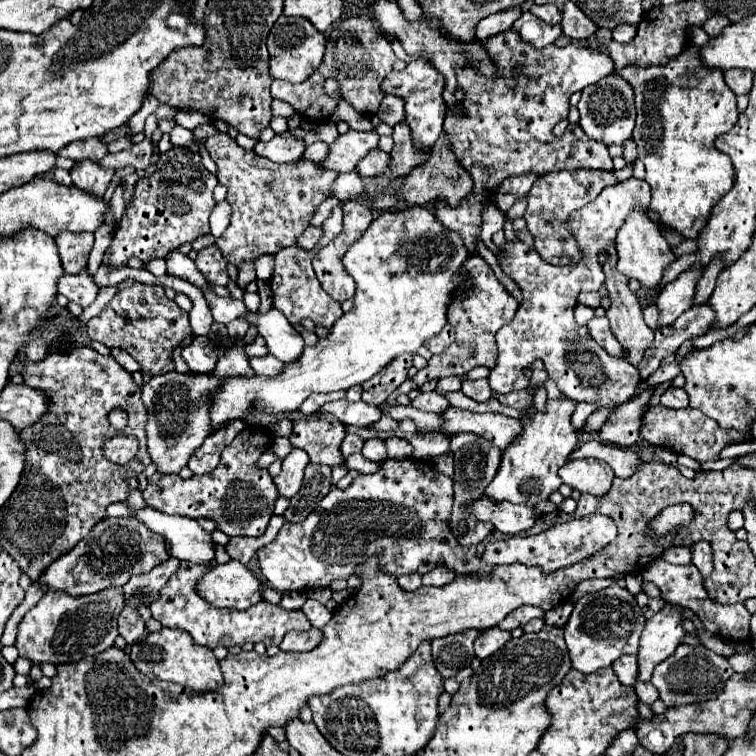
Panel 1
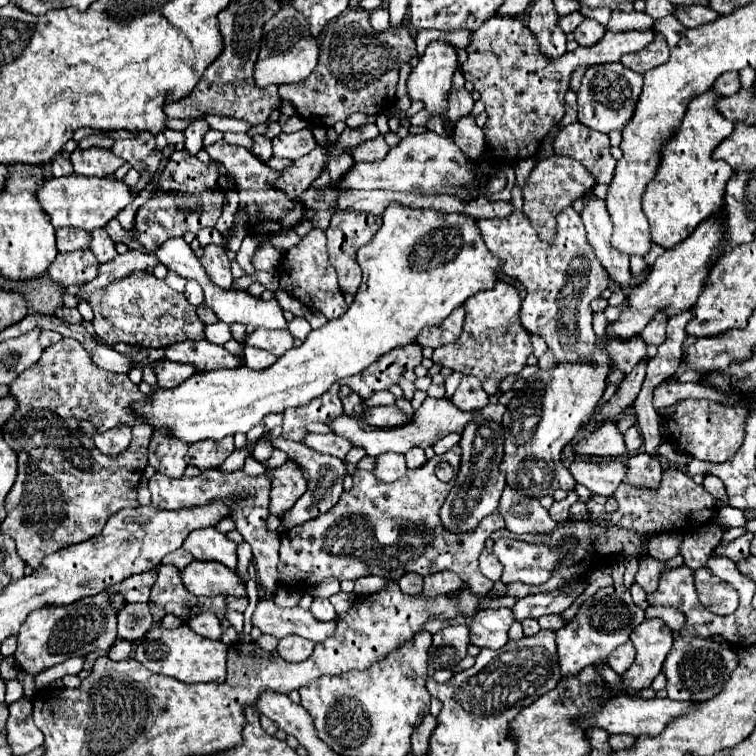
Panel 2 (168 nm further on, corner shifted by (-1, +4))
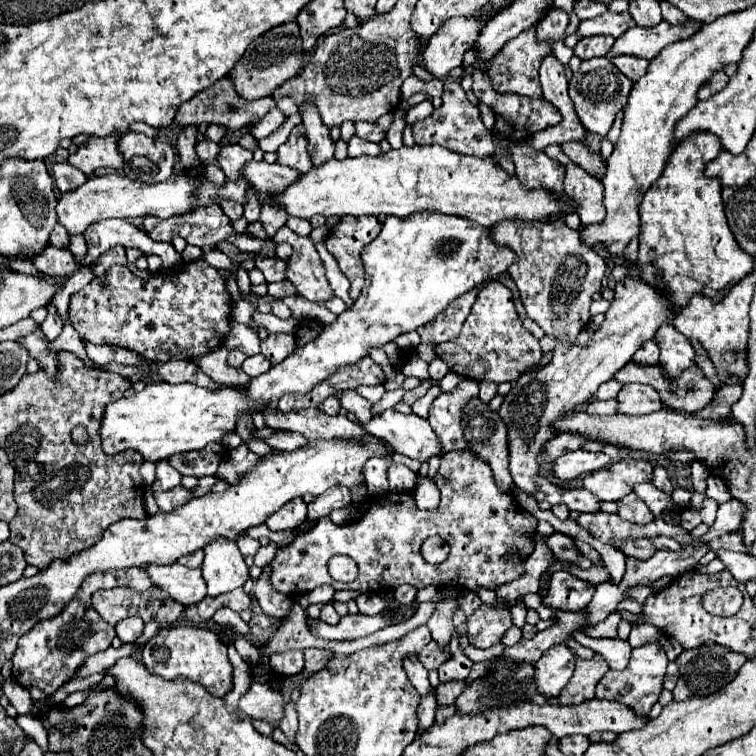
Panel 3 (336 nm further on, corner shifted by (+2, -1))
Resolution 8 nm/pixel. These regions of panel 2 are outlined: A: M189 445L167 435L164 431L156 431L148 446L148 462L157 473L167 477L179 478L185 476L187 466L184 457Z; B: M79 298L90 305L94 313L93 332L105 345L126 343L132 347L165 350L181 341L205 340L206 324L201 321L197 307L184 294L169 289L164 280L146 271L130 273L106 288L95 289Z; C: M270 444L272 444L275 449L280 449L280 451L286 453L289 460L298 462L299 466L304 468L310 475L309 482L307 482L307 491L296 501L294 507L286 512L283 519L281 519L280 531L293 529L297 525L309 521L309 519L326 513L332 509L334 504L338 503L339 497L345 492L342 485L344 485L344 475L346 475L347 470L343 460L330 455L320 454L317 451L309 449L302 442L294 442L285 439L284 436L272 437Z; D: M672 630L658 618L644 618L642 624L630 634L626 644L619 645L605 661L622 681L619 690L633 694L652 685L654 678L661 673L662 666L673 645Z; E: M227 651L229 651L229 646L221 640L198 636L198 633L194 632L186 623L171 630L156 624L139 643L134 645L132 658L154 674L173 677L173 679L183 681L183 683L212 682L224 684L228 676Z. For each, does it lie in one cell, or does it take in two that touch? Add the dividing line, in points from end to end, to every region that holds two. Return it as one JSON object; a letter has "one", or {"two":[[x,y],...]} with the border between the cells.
{"A":"one","B":"one","C":"one","D":{"two":[[629,640],[635,650],[634,658],[631,664],[619,674]]},"E":"one"}

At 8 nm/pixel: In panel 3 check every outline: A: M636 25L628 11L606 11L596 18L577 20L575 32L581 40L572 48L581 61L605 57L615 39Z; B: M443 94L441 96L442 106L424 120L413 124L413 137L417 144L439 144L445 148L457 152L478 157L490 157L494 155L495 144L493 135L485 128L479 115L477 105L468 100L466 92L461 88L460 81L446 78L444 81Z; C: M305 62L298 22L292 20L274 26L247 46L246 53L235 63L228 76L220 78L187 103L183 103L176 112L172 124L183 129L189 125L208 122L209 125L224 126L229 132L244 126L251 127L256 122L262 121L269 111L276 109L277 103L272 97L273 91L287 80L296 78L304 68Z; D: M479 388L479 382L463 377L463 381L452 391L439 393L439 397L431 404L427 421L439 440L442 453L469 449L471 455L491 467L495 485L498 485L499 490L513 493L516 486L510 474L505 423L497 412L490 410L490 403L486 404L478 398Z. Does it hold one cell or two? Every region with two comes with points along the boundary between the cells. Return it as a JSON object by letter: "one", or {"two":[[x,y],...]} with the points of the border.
{"A":{"two":[[581,38],[588,35],[607,34],[614,39]]},"B":"one","C":{"two":[[228,75],[234,89],[241,96],[247,99],[271,97]]},"D":{"two":[[477,397],[475,396],[463,408],[460,419],[463,437],[468,448]]}}

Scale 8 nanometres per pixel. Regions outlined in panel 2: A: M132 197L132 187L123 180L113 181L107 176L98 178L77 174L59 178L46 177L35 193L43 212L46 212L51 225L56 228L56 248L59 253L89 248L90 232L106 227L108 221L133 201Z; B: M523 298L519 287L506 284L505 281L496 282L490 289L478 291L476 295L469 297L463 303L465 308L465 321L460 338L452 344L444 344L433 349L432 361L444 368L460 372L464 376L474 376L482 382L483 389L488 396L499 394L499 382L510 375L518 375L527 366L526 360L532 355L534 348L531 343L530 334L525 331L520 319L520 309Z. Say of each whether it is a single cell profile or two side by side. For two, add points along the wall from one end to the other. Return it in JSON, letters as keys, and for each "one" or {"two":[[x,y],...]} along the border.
{"A":{"two":[[56,229],[70,226],[83,228],[89,232]]},"B":"one"}

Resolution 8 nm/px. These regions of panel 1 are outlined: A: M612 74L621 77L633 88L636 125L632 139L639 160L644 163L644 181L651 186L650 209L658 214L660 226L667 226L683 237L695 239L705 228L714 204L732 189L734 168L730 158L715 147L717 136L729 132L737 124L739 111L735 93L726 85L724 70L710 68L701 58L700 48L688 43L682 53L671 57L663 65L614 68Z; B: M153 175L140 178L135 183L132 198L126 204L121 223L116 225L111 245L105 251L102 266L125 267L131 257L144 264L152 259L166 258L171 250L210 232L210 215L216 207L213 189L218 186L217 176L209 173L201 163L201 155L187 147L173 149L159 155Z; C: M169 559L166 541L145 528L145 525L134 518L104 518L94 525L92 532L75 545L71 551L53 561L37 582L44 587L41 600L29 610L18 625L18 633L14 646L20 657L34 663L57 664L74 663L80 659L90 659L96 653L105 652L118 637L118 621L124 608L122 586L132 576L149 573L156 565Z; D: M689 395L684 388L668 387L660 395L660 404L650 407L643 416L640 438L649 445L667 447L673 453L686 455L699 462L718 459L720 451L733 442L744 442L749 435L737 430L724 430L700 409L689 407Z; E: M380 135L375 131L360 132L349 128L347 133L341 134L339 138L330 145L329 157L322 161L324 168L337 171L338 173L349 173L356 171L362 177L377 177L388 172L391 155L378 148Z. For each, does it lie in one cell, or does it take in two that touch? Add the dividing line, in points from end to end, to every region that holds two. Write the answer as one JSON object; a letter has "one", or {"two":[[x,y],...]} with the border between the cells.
{"A":"one","B":"one","C":{"two":[[121,588],[109,587],[102,591],[78,596],[73,596],[56,589],[45,590]]},"D":{"two":[[659,404],[671,408],[685,408],[688,406]]},"E":{"two":[[377,148],[373,148],[356,165],[356,170]]}}

